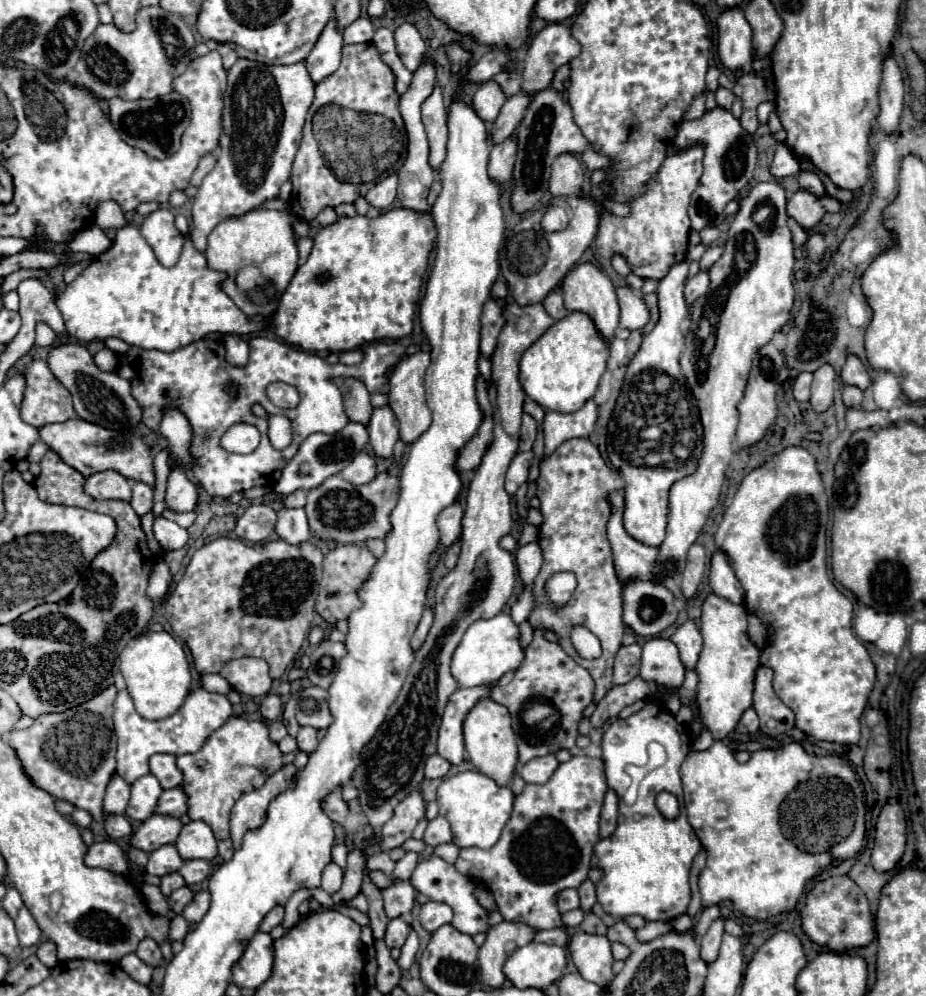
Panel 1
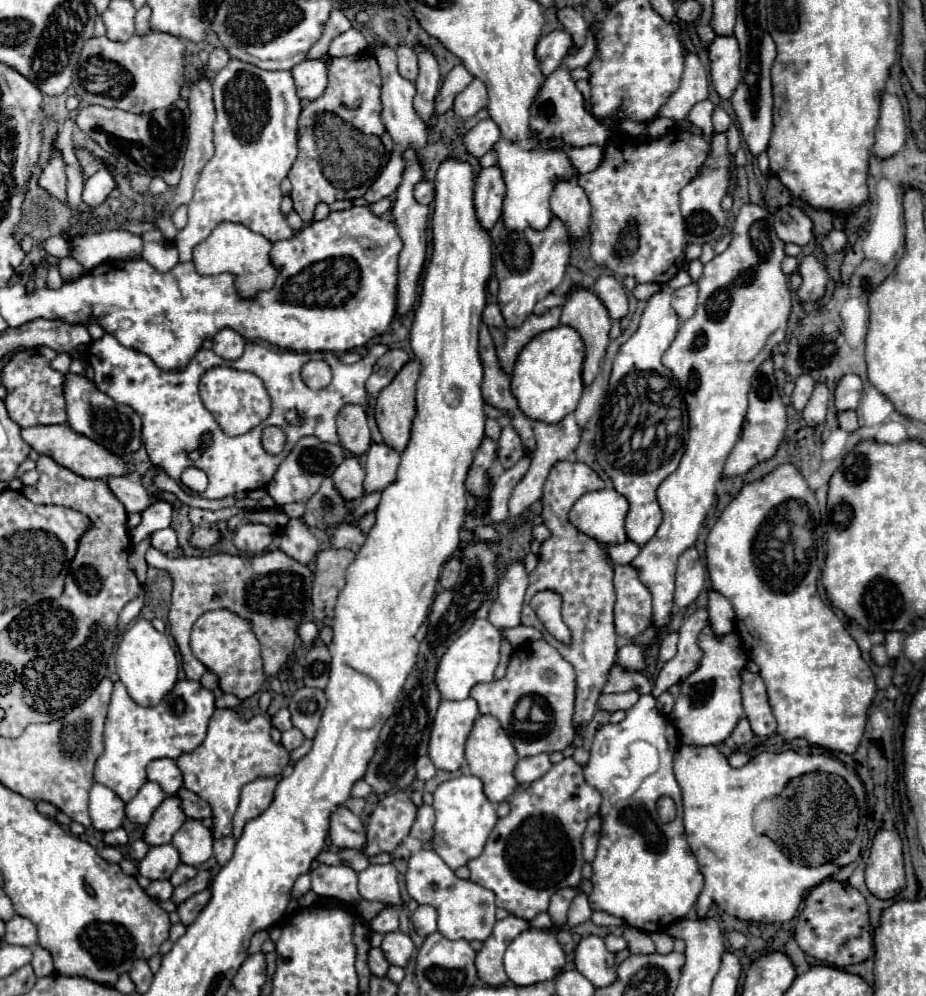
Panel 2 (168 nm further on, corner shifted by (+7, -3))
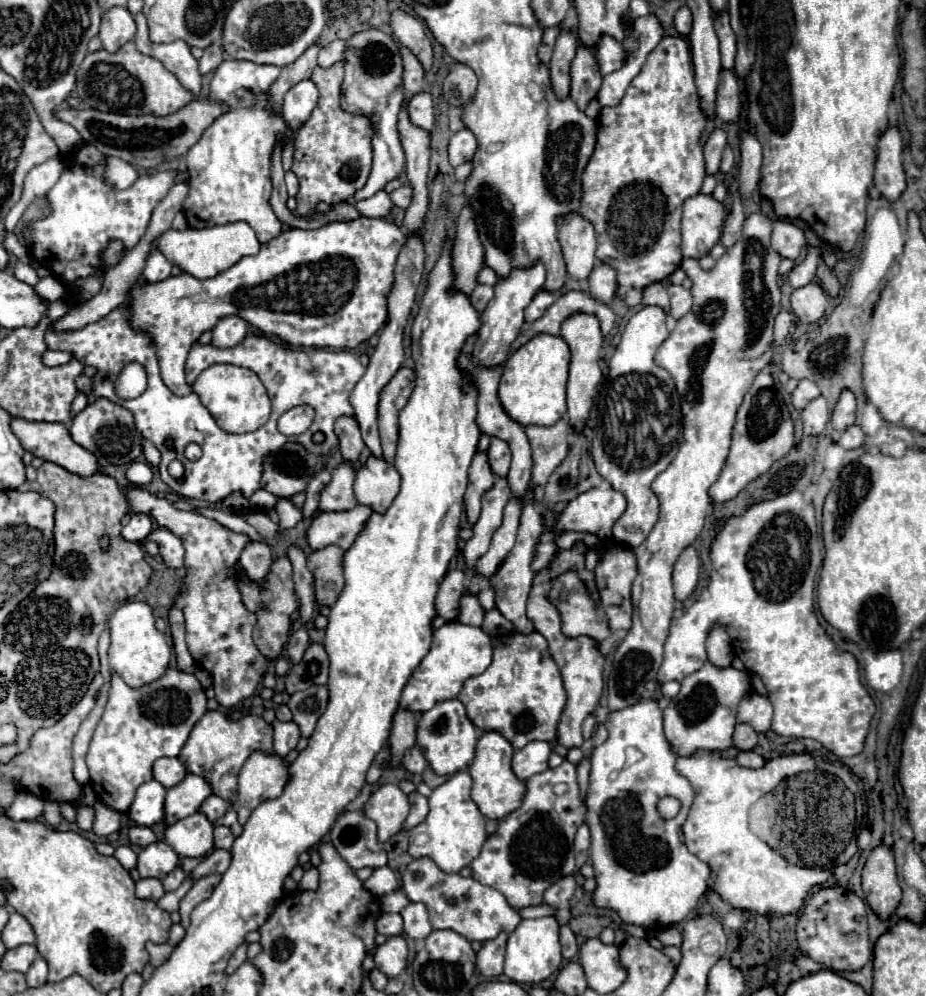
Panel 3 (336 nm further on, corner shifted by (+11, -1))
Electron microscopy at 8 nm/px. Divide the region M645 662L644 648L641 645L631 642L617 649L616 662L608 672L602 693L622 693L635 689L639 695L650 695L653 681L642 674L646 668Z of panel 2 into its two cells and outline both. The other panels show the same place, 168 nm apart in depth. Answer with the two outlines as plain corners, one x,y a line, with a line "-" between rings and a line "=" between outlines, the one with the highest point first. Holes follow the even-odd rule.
631,642
617,649
616,661
625,669
643,671
646,668
643,646
=
616,661
608,672
607,683
605,683
602,693
622,693
635,689
639,695
650,695
652,683
653,681
646,678
642,671
625,669

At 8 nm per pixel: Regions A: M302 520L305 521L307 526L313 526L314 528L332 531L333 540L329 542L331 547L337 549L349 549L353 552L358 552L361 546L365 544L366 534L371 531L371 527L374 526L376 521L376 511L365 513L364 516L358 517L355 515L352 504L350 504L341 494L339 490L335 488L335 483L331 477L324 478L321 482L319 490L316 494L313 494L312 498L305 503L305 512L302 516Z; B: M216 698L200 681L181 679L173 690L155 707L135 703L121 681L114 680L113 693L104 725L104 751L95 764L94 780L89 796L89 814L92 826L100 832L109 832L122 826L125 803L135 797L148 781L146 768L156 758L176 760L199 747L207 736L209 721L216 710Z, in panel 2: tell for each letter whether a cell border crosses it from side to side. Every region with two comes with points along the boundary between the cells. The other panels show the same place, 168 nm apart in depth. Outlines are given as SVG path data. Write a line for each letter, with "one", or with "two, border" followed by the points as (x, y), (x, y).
A: two, border (331, 530), (341, 523), (349, 522), (365, 535)
B: two, border (95, 783), (99, 782), (106, 785), (126, 802)

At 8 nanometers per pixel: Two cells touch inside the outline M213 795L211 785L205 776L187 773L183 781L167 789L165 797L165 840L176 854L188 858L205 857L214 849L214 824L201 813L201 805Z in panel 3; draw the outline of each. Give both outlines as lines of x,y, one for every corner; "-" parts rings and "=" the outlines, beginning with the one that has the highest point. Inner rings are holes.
187,773
183,781
167,789
164,824
171,826
200,811
203,802
211,795
213,791
205,776
=
201,811
166,825
164,835
164,842
181,858
201,859
214,849
214,824

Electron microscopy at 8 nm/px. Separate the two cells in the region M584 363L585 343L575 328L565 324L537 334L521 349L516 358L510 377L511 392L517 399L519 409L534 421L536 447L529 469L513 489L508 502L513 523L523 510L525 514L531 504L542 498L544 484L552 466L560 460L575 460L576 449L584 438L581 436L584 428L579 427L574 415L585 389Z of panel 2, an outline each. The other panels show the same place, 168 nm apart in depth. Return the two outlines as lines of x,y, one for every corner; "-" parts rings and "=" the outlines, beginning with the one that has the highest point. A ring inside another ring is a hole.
560,324
533,337
518,354
512,377
511,392
519,409
532,421
557,424
568,414
574,413
585,389
583,365
585,343
575,328
=
574,413
568,414
565,418
562,418
561,422
557,422
557,424
534,421
533,432
536,447
533,451
529,469
527,469
523,479
521,479
517,486
515,486
515,489
513,489
508,502
510,519
513,523
515,518
517,518
523,510
525,514
531,504
542,498
544,484
552,466
555,465
556,462
560,462
560,460
575,460
576,449
580,441
584,438
584,436
581,436
584,428
579,427

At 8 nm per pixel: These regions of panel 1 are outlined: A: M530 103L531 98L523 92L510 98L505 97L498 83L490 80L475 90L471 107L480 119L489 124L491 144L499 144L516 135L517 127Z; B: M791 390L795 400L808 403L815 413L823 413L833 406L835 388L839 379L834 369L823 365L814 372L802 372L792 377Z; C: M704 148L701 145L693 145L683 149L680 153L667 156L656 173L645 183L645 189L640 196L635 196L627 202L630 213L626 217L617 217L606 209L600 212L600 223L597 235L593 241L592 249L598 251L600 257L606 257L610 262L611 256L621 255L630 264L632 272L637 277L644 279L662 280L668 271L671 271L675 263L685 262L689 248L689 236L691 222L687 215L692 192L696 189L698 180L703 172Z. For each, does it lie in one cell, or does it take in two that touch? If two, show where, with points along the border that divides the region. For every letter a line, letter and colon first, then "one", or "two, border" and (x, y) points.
A: two, border (507, 98), (501, 105), (495, 118), (489, 124)
B: two, border (813, 372), (810, 387), (808, 402)
C: one

